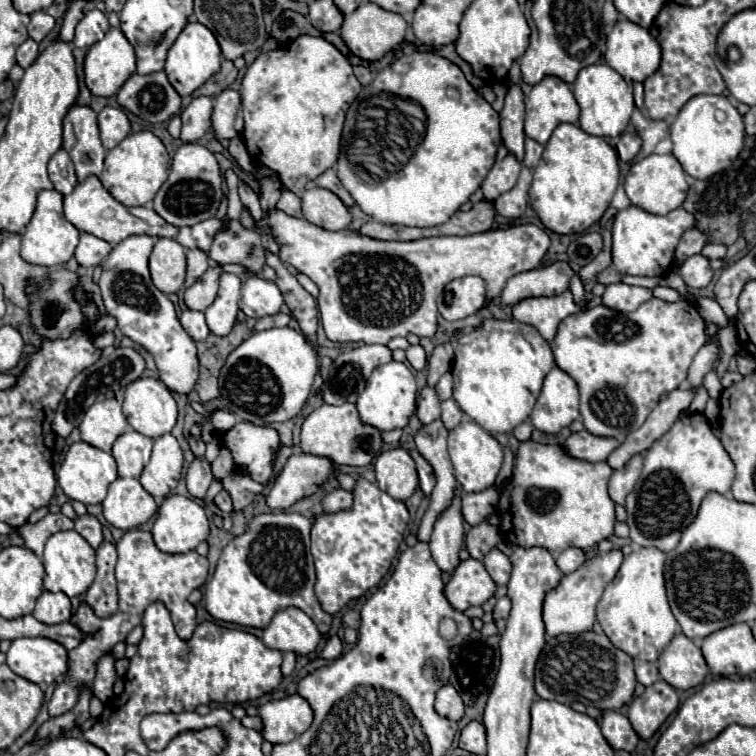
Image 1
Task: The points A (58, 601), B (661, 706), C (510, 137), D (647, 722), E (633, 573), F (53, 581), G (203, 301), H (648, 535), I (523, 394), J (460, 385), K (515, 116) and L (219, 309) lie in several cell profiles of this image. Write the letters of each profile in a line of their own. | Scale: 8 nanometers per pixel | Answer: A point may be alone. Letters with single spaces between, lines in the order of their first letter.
A
B D
C K
E
F
G
H
I J
L

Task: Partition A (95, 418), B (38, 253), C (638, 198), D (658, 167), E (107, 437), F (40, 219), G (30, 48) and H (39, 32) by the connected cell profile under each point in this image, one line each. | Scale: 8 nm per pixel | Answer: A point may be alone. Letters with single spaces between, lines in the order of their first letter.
A E
B F
C D
G
H

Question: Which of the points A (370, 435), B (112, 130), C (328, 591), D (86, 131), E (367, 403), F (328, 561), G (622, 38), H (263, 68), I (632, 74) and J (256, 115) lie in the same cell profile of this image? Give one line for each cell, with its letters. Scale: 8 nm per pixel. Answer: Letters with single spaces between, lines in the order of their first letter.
A
B
C F
D
E
G I
H J

